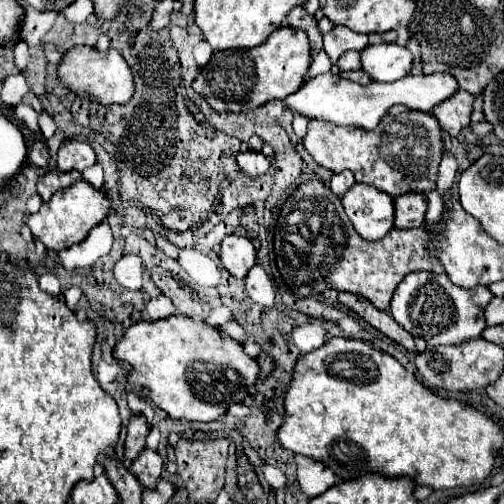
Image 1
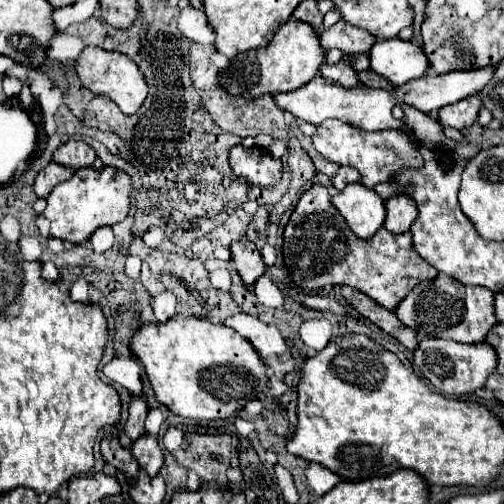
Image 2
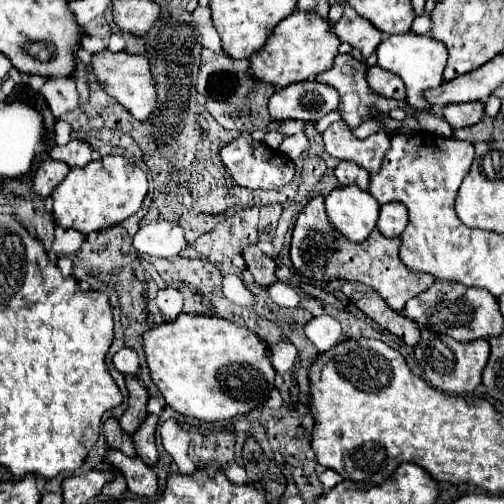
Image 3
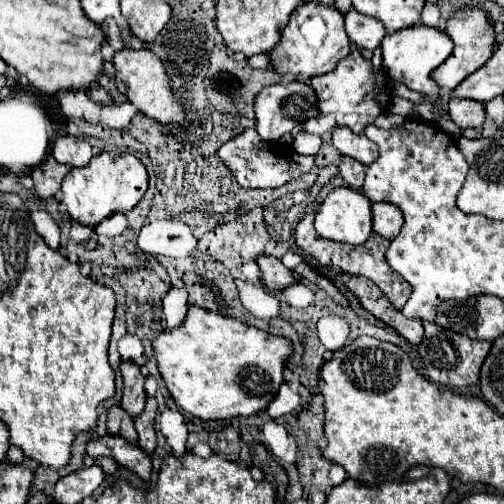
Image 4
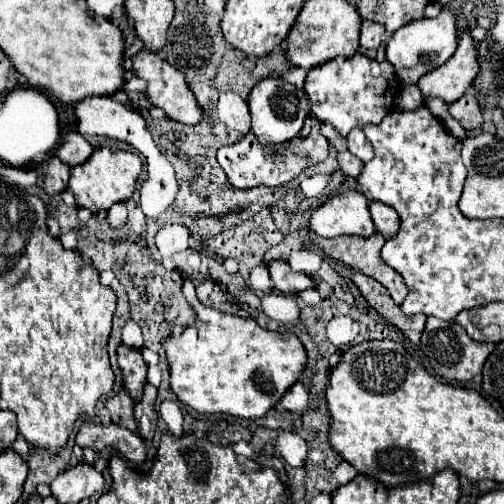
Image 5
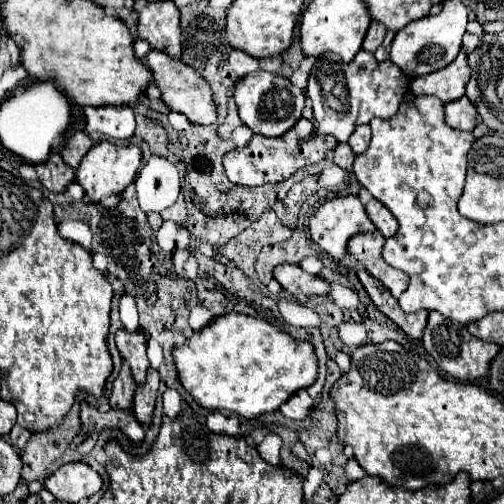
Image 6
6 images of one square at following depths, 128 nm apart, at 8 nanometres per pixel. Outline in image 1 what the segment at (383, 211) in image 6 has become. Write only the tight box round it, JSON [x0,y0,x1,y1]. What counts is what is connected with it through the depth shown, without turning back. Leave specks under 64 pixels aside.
[394,194,426,228]

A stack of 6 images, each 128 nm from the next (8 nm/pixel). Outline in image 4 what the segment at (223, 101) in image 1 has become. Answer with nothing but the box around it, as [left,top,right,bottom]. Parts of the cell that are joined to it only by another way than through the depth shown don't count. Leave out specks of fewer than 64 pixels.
[268,2,350,78]

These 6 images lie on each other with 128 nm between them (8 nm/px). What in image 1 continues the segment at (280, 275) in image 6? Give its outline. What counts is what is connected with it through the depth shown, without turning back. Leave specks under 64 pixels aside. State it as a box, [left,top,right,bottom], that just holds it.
[220,234,256,280]

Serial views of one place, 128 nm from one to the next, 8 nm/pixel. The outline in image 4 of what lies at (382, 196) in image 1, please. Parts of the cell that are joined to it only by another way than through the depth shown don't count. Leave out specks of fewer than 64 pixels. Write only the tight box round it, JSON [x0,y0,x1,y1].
[316,188,372,244]

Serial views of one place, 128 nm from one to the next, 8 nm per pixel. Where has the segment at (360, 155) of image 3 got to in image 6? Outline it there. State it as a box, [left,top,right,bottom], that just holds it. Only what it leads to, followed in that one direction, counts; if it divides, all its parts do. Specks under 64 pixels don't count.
[348,126,370,154]

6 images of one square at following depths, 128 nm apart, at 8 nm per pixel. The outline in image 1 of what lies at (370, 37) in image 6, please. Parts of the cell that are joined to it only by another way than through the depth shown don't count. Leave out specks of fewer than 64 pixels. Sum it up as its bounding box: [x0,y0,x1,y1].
[324,28,368,64]

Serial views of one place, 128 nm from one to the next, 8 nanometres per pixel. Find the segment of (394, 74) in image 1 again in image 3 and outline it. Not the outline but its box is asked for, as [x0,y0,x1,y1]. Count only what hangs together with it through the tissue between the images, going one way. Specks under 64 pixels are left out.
[376,32,446,110]

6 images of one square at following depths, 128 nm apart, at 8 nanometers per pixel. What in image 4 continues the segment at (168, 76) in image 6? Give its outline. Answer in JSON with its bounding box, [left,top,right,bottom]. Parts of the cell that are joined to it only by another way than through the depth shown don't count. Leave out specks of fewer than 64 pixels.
[112,48,184,124]

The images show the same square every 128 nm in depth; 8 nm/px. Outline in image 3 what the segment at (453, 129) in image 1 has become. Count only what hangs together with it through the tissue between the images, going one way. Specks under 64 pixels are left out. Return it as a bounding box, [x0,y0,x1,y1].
[444,102,484,128]

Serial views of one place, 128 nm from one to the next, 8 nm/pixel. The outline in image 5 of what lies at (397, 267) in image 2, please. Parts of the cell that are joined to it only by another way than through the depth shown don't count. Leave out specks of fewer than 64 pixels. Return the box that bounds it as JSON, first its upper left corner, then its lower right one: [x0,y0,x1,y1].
[308,230,406,304]

